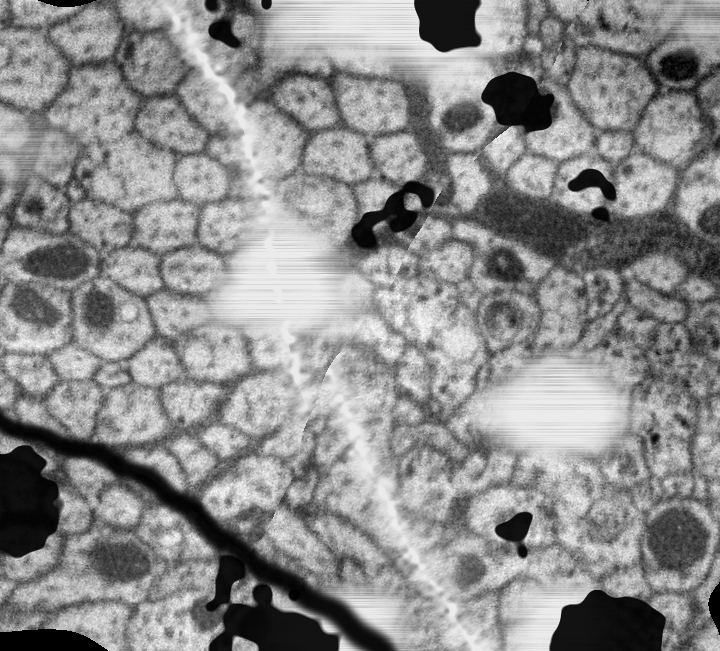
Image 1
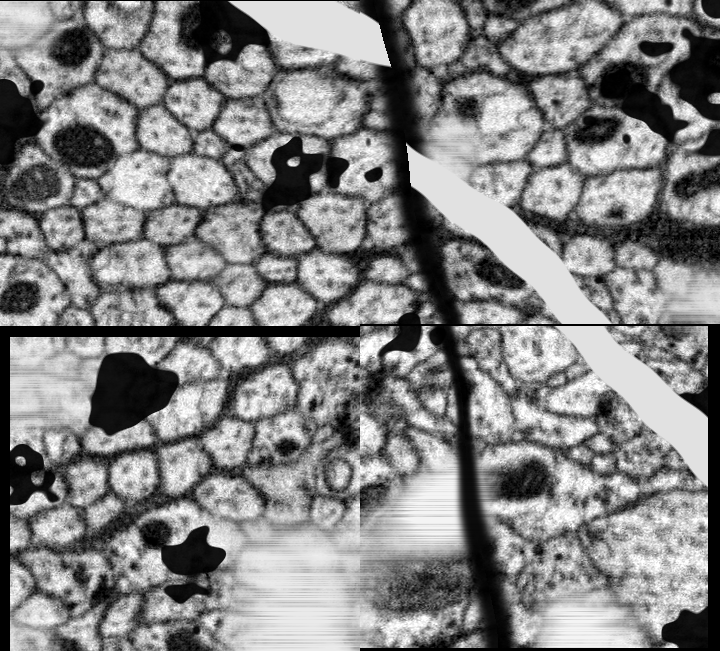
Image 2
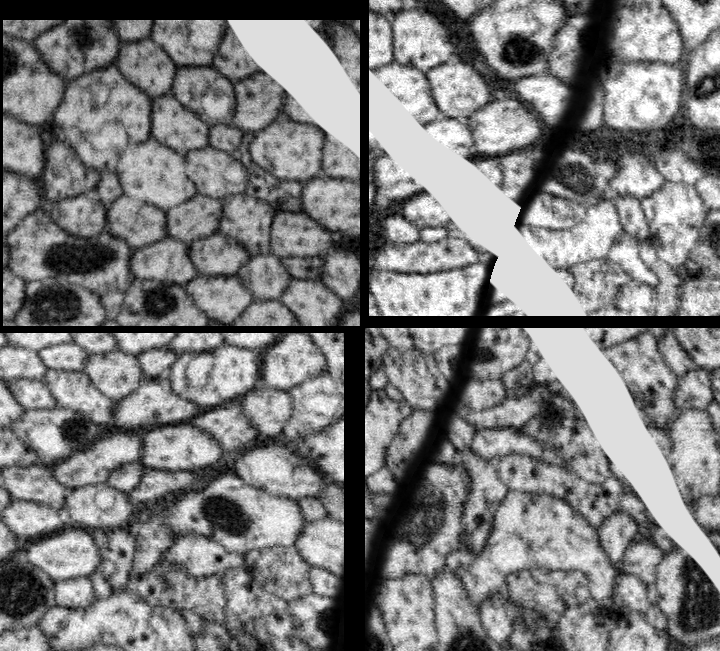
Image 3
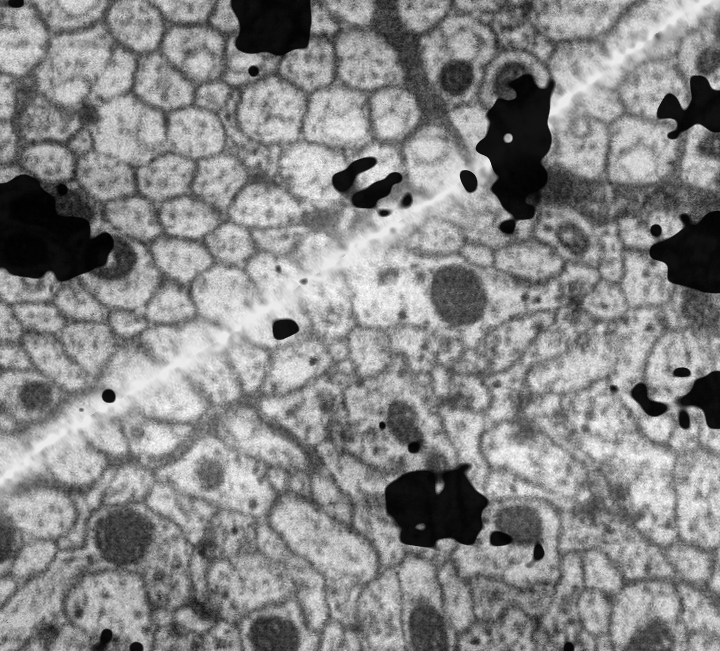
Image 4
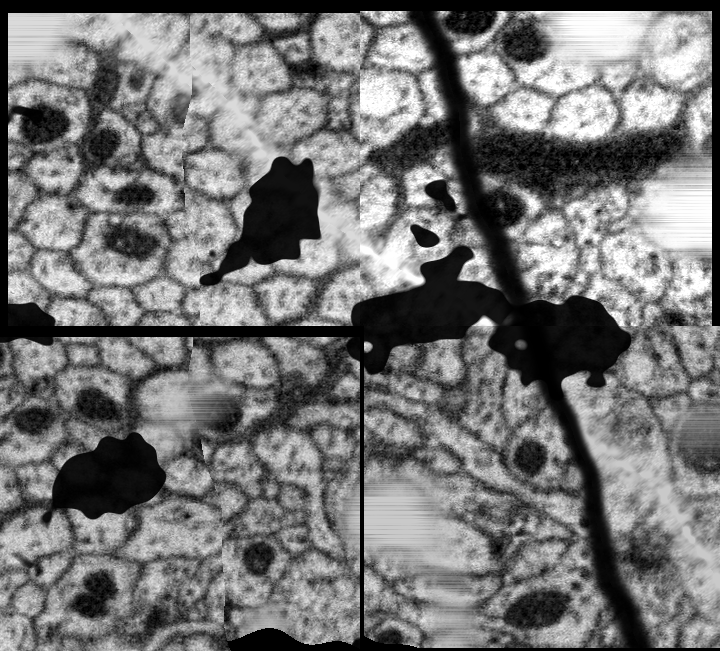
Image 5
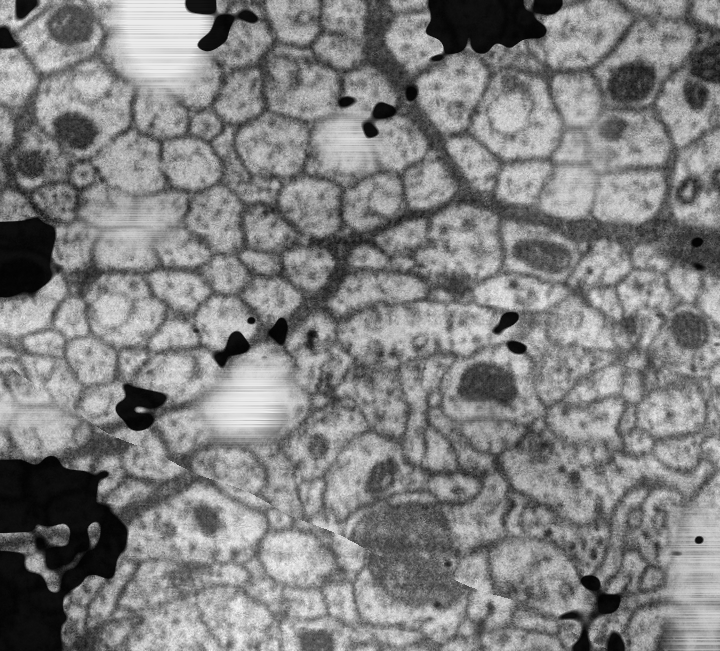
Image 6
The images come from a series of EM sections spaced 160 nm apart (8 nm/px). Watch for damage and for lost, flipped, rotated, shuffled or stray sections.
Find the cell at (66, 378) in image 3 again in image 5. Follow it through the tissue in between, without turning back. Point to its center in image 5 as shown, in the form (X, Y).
(117, 355)

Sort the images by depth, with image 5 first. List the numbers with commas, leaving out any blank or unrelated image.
5, 1, 4, 3, 6, 2

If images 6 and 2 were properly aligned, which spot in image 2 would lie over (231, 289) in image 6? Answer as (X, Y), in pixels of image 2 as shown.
(256, 298)

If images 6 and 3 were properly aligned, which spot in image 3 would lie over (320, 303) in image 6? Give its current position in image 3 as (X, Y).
(346, 308)

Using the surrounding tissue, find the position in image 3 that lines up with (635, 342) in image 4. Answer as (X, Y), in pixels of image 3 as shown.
(673, 290)

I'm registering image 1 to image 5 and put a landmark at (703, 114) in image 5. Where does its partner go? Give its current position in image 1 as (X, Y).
(706, 190)

